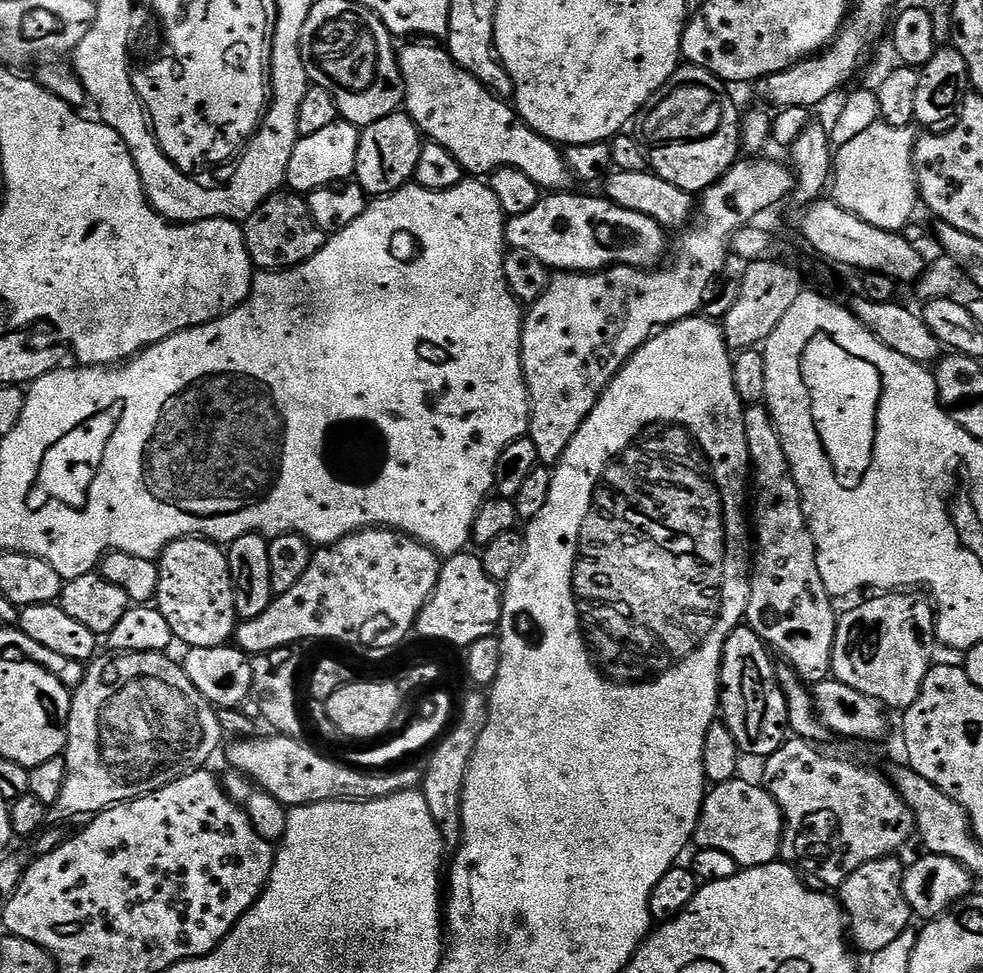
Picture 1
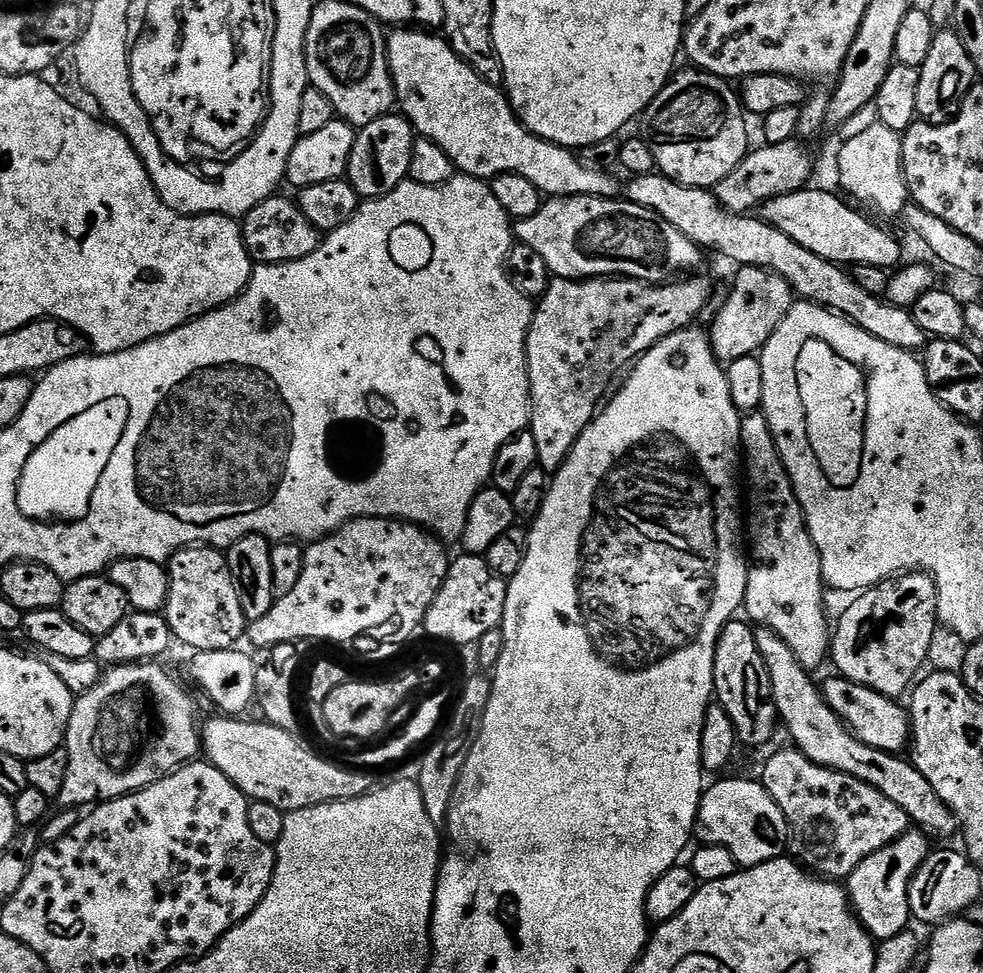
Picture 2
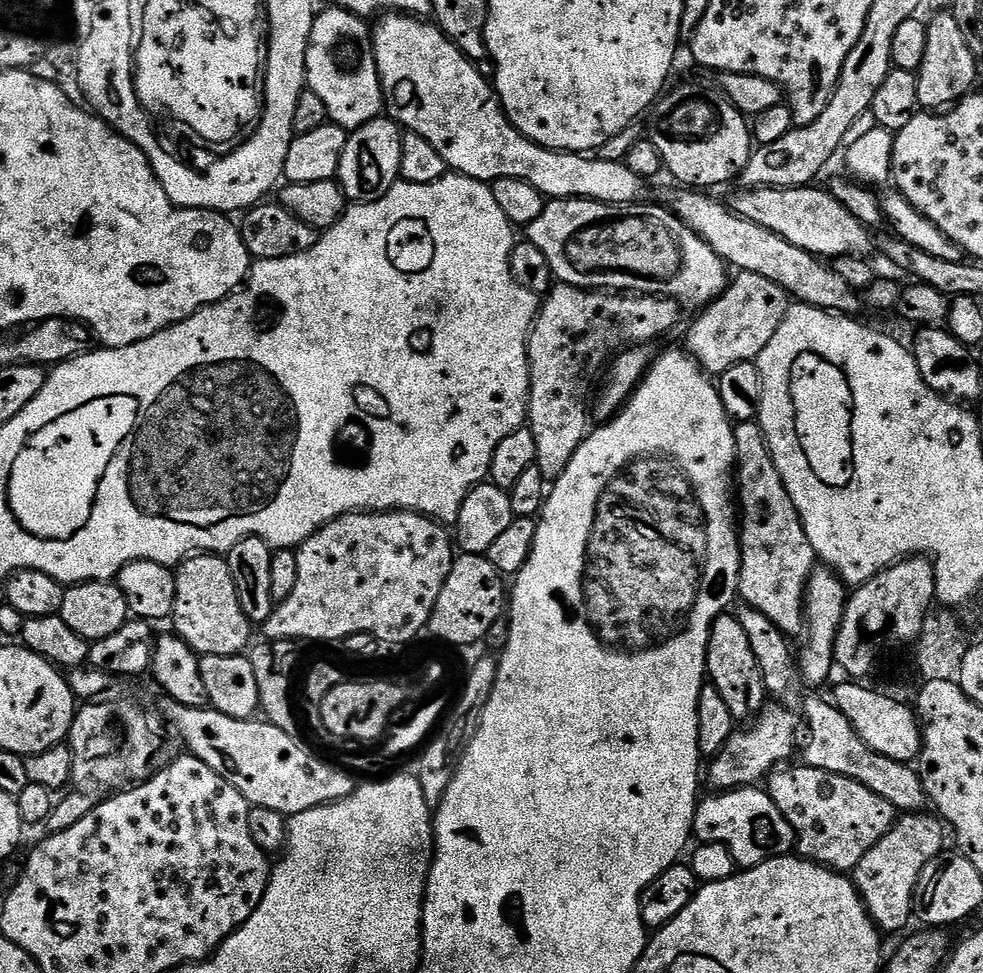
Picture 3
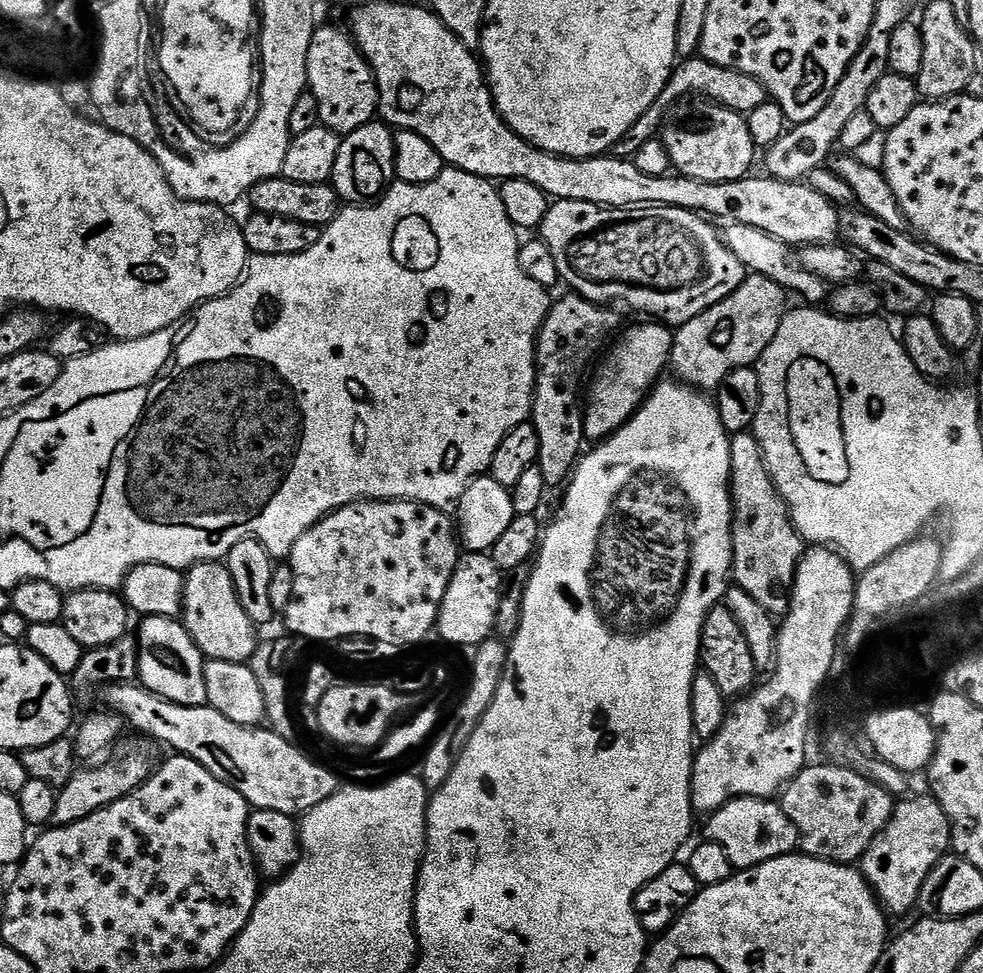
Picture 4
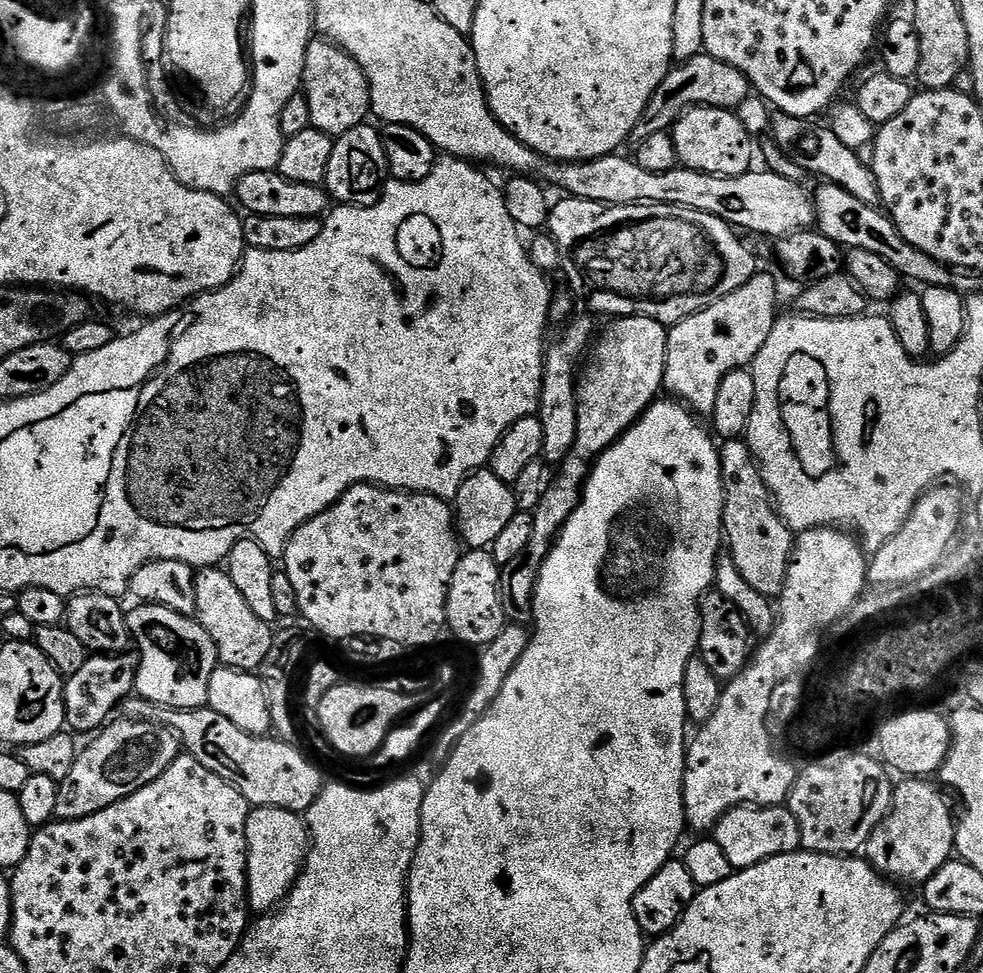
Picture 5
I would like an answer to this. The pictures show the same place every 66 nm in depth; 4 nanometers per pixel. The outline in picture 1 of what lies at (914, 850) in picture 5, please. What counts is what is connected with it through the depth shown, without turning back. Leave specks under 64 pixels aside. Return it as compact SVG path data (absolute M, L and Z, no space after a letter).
M893 854L885 856L883 860L866 862L846 878L846 882L838 889L838 899L840 907L844 909L845 917L850 921L850 940L856 944L865 954L871 954L883 950L894 942L909 925L913 923L912 907L906 902L904 897L904 874L906 871L905 861L900 861L899 855Z

